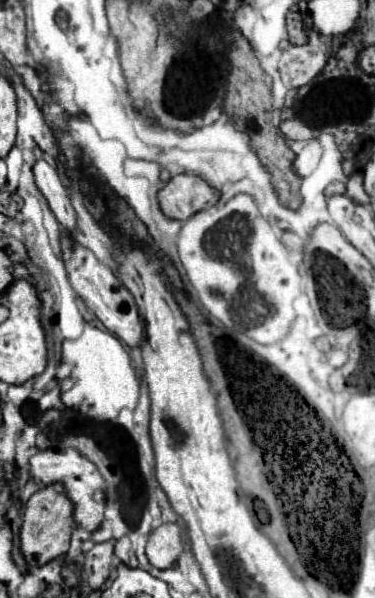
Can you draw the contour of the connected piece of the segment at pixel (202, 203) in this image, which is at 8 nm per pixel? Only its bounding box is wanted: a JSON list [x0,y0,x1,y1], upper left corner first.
[159,175,219,219]

